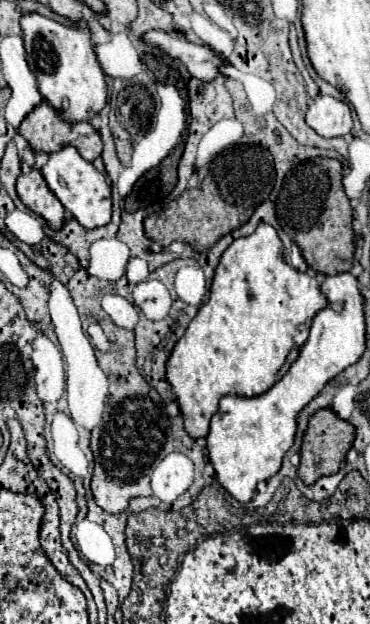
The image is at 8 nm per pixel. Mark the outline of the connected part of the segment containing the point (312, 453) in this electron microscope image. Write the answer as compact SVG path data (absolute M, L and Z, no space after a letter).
M330 408L316 412L304 434L304 444L302 444L302 454L300 454L302 458L300 458L300 466L298 466L300 480L310 486L322 476L336 474L340 470L340 464L346 458L348 450L352 448L352 440L354 440L354 428L350 422L340 420L336 416L336 412L332 412Z

